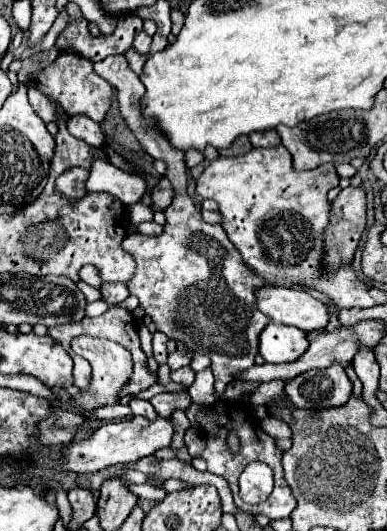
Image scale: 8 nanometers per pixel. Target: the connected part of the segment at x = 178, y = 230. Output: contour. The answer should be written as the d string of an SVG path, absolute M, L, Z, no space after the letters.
M123 55L105 57L105 59L95 63L95 73L101 75L103 79L107 79L117 89L121 117L125 119L127 127L135 133L135 137L139 137L141 147L153 159L167 161L167 165L169 165L167 177L175 189L173 203L169 205L169 209L165 209L166 223L163 235L147 237L147 235L131 233L123 239L123 249L129 255L133 255L133 259L137 263L137 269L135 269L131 281L127 281L127 289L131 295L135 295L139 299L141 309L157 325L157 331L165 333L169 339L173 339L177 343L183 343L193 353L201 353L201 355L207 353L207 357L211 357L211 369L215 373L215 395L223 397L223 391L235 379L235 373L241 373L243 369L249 369L255 363L257 337L259 337L261 329L269 323L269 319L255 307L253 289L267 285L267 281L255 277L255 273L251 273L243 265L239 253L235 251L233 243L229 241L229 237L225 235L221 225L211 225L211 223L203 221L193 199L187 195L185 155L179 153L177 149L171 149L171 145L167 145L167 141L163 141L163 137L159 137L159 133L151 133L151 131L143 129L143 125L147 125L147 121L143 121L143 117L139 113L139 97L145 93L145 89L143 89L143 83L139 81L139 77L131 71L127 59Z

